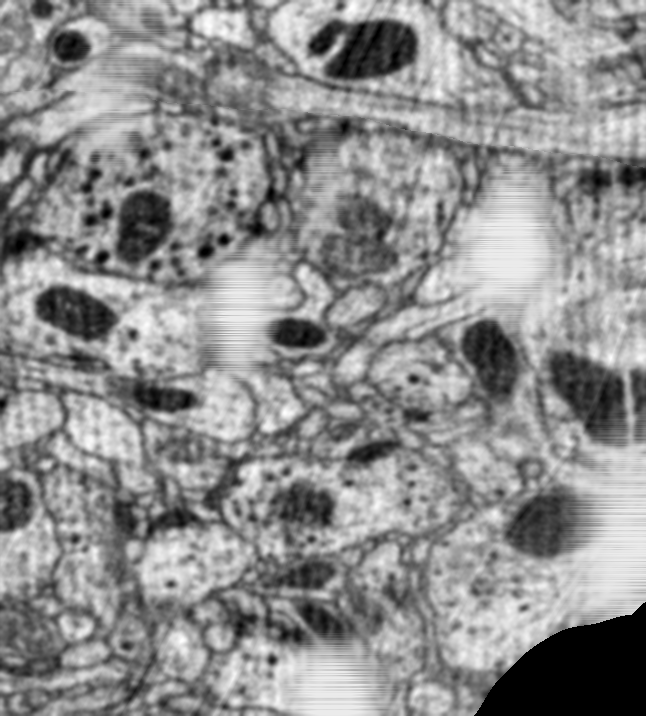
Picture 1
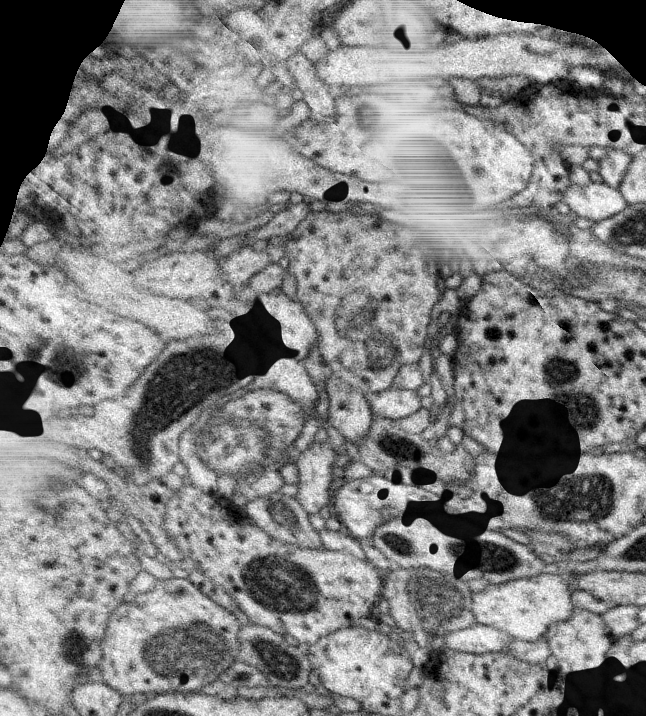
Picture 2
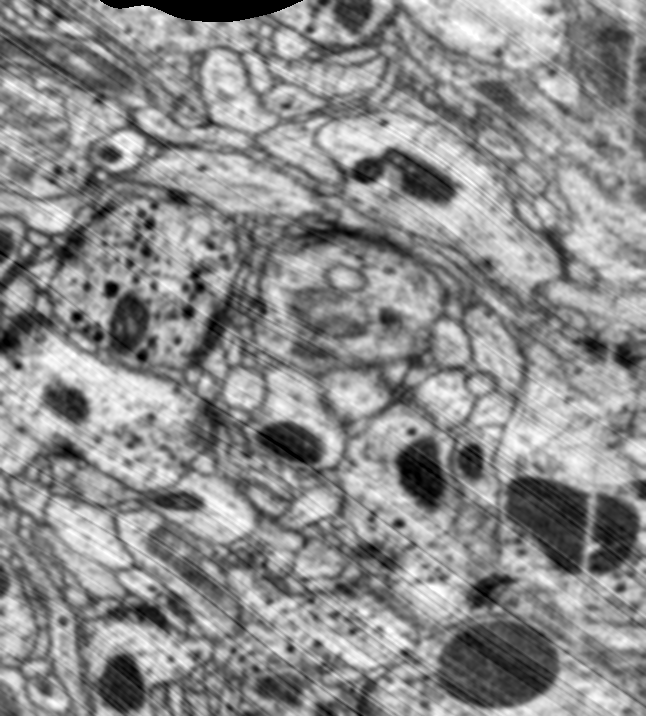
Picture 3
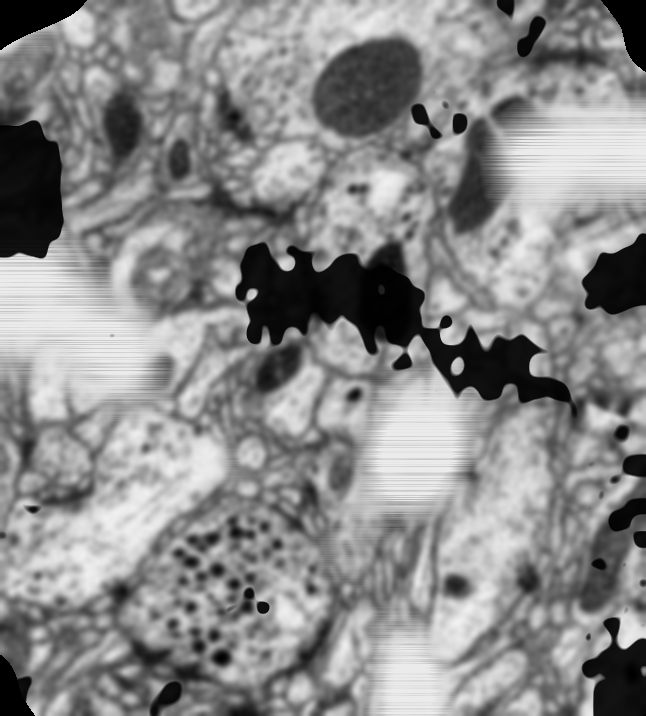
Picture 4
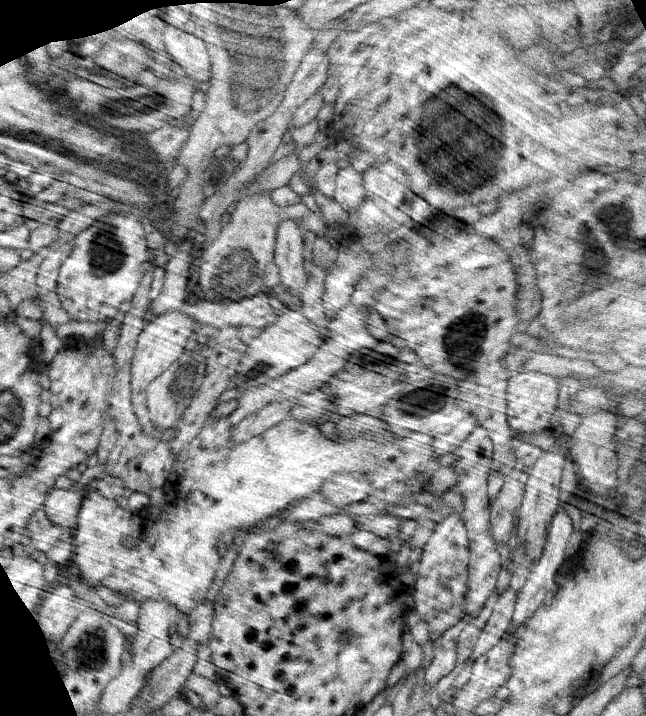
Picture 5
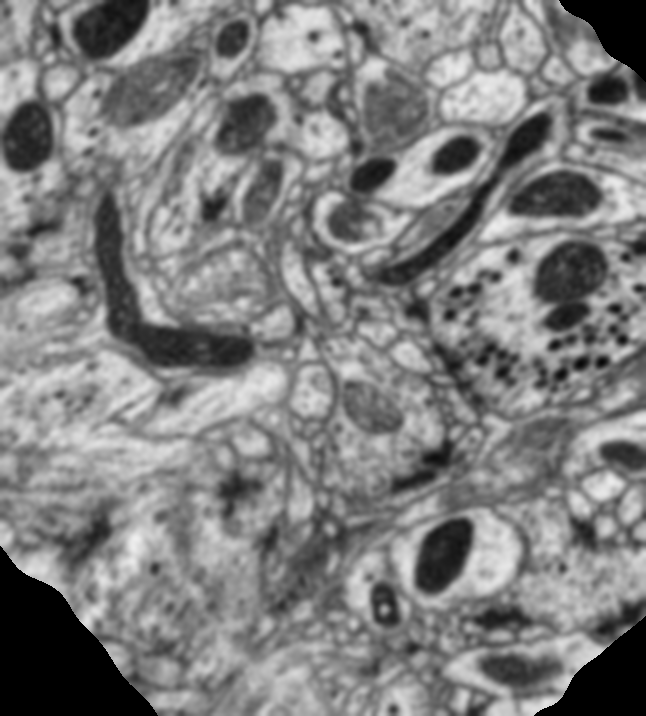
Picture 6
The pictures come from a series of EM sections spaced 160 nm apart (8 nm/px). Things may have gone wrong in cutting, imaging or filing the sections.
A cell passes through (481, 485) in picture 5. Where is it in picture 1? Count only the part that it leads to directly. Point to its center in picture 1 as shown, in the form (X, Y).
(361, 303)

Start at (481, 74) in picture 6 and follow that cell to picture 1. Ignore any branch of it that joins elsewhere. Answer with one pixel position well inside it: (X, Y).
(96, 427)

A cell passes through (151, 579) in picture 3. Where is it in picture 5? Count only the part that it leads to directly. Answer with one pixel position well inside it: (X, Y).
(255, 311)

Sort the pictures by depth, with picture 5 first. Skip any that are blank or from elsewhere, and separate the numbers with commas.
5, 4, 3, 1, 2, 6

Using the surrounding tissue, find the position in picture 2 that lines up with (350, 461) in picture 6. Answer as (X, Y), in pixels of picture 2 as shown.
(321, 255)

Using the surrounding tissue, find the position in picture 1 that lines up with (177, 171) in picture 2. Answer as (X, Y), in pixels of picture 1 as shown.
(590, 175)

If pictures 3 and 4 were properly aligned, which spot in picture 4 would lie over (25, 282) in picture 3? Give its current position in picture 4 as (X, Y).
(93, 660)

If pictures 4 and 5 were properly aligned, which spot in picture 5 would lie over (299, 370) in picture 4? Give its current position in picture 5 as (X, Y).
(425, 415)

